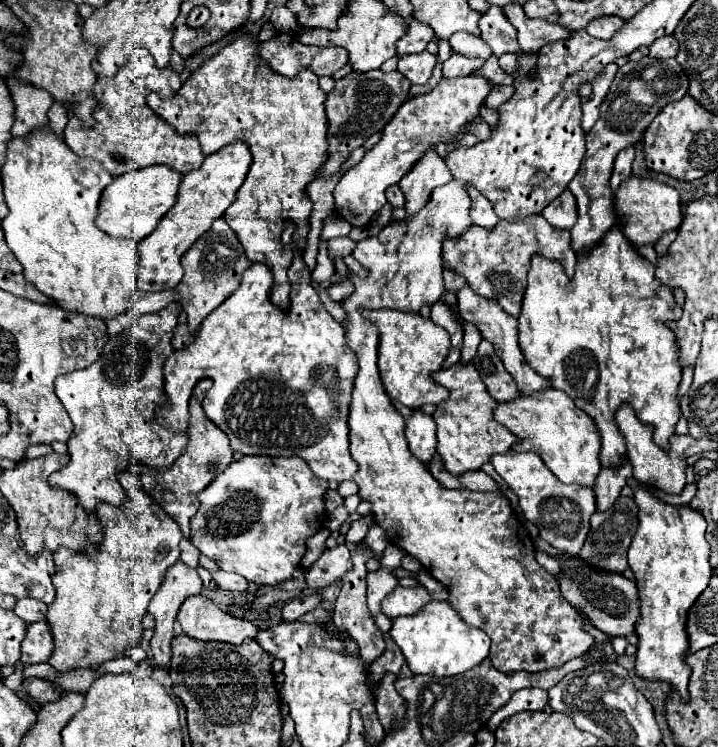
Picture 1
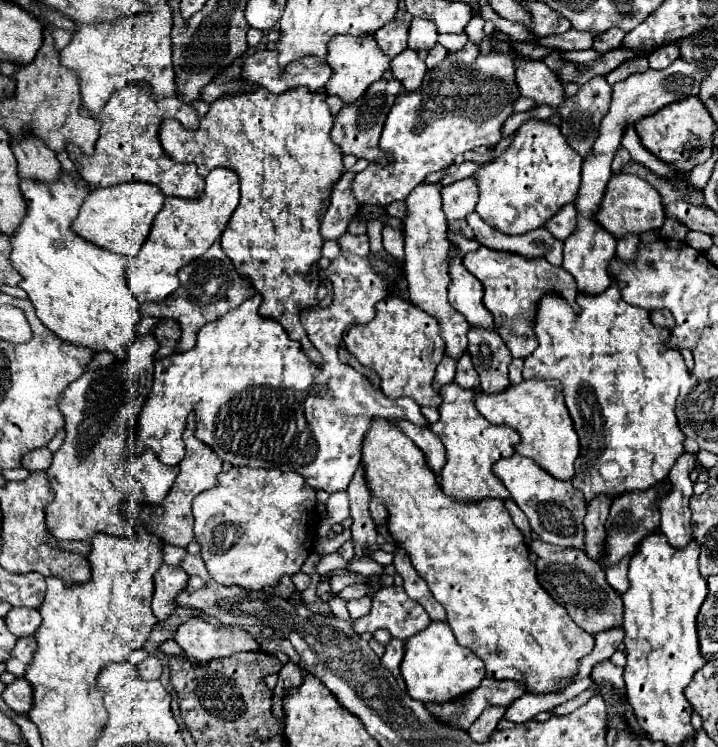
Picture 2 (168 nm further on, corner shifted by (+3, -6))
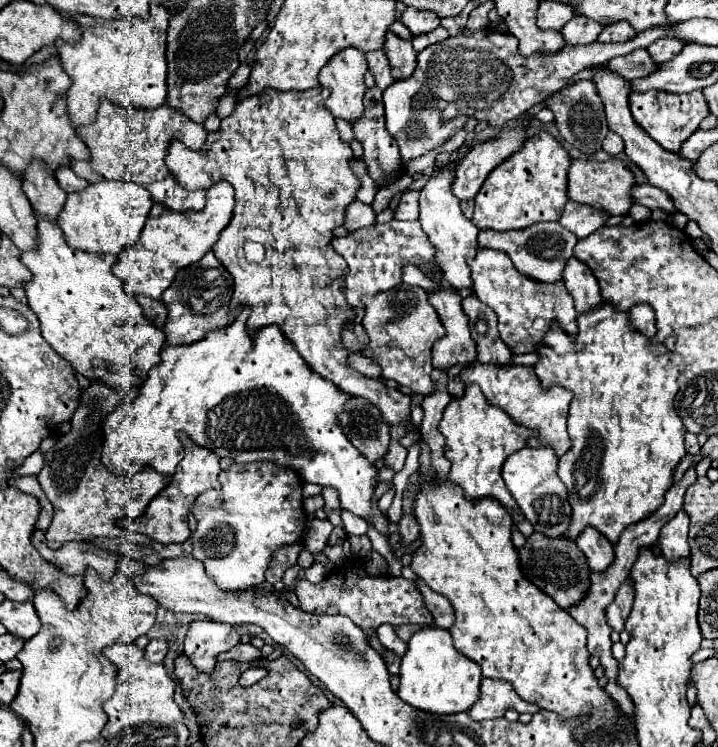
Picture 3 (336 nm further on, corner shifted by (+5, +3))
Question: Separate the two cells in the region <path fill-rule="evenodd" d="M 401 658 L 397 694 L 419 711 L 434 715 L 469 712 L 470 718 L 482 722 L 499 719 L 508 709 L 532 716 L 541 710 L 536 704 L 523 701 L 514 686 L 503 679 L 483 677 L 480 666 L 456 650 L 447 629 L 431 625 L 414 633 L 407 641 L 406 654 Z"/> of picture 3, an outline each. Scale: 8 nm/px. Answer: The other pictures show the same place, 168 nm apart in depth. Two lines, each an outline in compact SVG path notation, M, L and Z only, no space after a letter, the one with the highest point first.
M431 625L414 633L401 658L397 694L414 709L434 715L452 715L469 712L478 701L483 678L480 666L456 650L449 630Z
M483 677L479 699L469 710L470 718L478 722L499 719L508 709L532 716L541 710L536 704L523 701L514 686L503 679Z

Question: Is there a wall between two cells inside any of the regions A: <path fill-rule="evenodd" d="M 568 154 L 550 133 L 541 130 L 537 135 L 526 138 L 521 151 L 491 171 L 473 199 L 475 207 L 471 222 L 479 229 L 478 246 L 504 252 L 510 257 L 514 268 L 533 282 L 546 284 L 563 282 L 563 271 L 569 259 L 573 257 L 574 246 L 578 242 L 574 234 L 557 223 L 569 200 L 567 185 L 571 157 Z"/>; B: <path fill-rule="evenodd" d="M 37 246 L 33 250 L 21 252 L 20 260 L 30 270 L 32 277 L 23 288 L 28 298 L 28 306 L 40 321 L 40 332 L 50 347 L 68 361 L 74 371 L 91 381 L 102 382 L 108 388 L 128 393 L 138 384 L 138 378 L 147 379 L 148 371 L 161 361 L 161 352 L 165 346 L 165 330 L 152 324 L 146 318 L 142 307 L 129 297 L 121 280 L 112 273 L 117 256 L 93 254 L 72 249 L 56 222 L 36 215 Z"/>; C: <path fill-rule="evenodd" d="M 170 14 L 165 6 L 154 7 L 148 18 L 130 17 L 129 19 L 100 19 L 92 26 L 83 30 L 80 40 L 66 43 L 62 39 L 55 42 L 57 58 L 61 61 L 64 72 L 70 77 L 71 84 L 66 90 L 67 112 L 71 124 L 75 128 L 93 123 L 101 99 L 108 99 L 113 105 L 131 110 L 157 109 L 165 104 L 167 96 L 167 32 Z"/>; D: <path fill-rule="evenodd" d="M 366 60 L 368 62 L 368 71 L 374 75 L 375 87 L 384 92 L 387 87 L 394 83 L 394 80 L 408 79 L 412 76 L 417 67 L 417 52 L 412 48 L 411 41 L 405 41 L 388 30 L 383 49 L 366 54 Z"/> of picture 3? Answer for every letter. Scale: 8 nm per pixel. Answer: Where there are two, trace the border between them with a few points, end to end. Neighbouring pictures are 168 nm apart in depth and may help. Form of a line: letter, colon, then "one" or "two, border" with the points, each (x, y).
A: two, border (556, 222), (554, 220), (540, 221), (526, 228), (505, 231), (491, 229), (479, 231)
B: one
C: one
D: two, border (383, 49), (391, 76), (394, 79)

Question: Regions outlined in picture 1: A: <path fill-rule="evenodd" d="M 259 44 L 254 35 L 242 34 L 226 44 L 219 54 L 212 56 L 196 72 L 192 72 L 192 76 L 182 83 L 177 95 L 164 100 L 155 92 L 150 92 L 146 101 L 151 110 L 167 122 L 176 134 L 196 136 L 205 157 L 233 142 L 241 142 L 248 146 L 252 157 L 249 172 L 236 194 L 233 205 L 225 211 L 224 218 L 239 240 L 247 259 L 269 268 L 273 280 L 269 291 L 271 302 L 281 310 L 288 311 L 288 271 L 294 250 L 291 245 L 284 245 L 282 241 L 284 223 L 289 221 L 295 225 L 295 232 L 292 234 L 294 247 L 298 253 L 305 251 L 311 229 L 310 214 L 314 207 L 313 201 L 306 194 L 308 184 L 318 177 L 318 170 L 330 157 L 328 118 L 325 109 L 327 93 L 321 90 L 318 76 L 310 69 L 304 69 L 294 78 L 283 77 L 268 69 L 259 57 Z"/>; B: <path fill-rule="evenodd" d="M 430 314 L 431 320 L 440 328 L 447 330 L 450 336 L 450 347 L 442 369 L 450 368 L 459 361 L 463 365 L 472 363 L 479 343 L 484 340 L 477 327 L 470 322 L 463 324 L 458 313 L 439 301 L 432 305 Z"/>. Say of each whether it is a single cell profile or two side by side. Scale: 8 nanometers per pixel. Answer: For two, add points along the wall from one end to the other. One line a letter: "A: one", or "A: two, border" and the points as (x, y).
A: one
B: two, border (463, 324), (462, 342), (460, 360)

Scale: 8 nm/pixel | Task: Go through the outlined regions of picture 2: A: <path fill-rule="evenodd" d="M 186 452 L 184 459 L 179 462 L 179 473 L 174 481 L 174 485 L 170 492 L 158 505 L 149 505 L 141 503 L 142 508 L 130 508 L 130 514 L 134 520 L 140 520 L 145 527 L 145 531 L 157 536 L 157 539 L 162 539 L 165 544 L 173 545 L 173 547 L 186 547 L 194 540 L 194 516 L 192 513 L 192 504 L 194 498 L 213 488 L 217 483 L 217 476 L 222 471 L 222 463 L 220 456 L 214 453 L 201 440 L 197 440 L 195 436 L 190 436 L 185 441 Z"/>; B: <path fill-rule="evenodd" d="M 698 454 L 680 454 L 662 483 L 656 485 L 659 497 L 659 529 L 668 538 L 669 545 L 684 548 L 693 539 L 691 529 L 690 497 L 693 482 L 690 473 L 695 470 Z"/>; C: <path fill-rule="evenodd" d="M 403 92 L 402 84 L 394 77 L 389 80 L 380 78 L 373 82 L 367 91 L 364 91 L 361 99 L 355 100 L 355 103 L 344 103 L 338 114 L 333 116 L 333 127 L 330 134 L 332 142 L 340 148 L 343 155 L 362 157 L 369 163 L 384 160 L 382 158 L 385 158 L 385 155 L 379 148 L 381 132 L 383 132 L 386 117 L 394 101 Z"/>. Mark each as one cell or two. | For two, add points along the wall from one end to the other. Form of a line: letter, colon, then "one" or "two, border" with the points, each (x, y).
A: one
B: one
C: one

